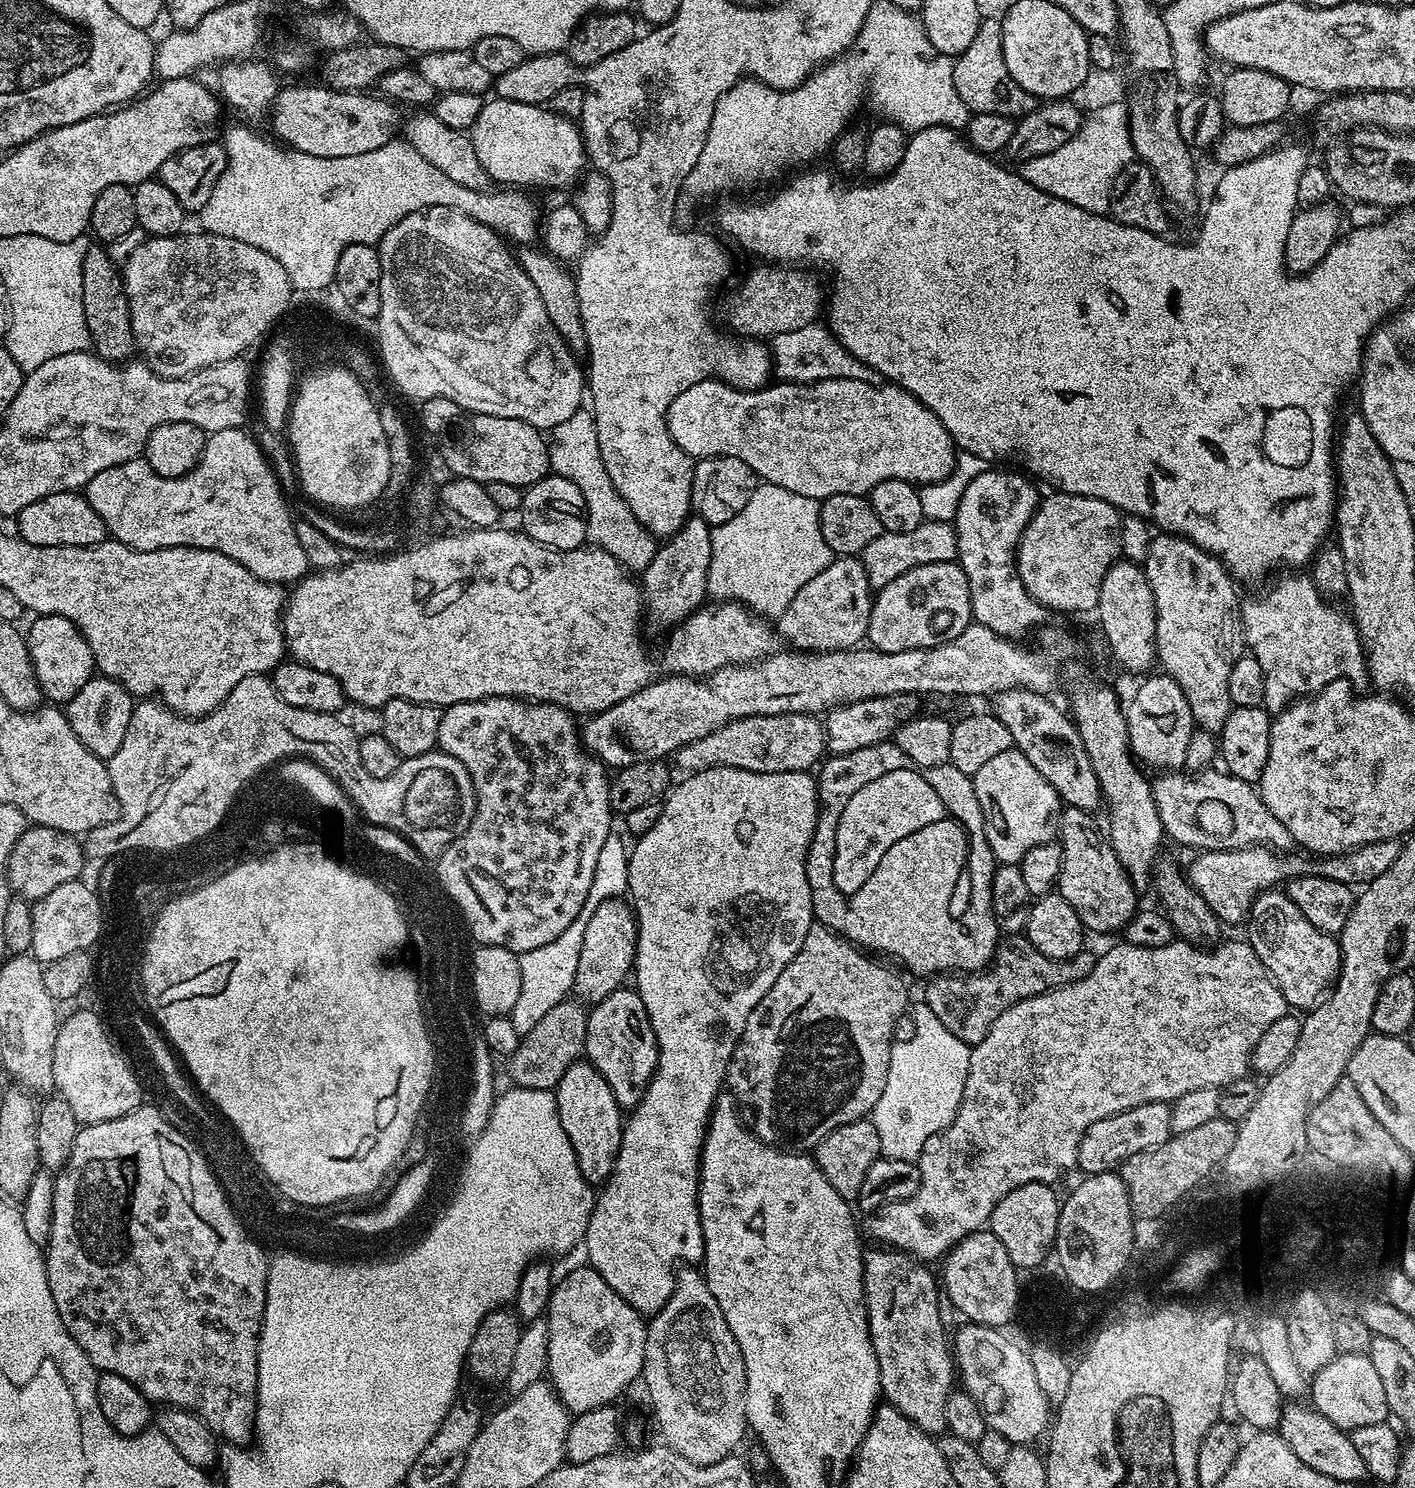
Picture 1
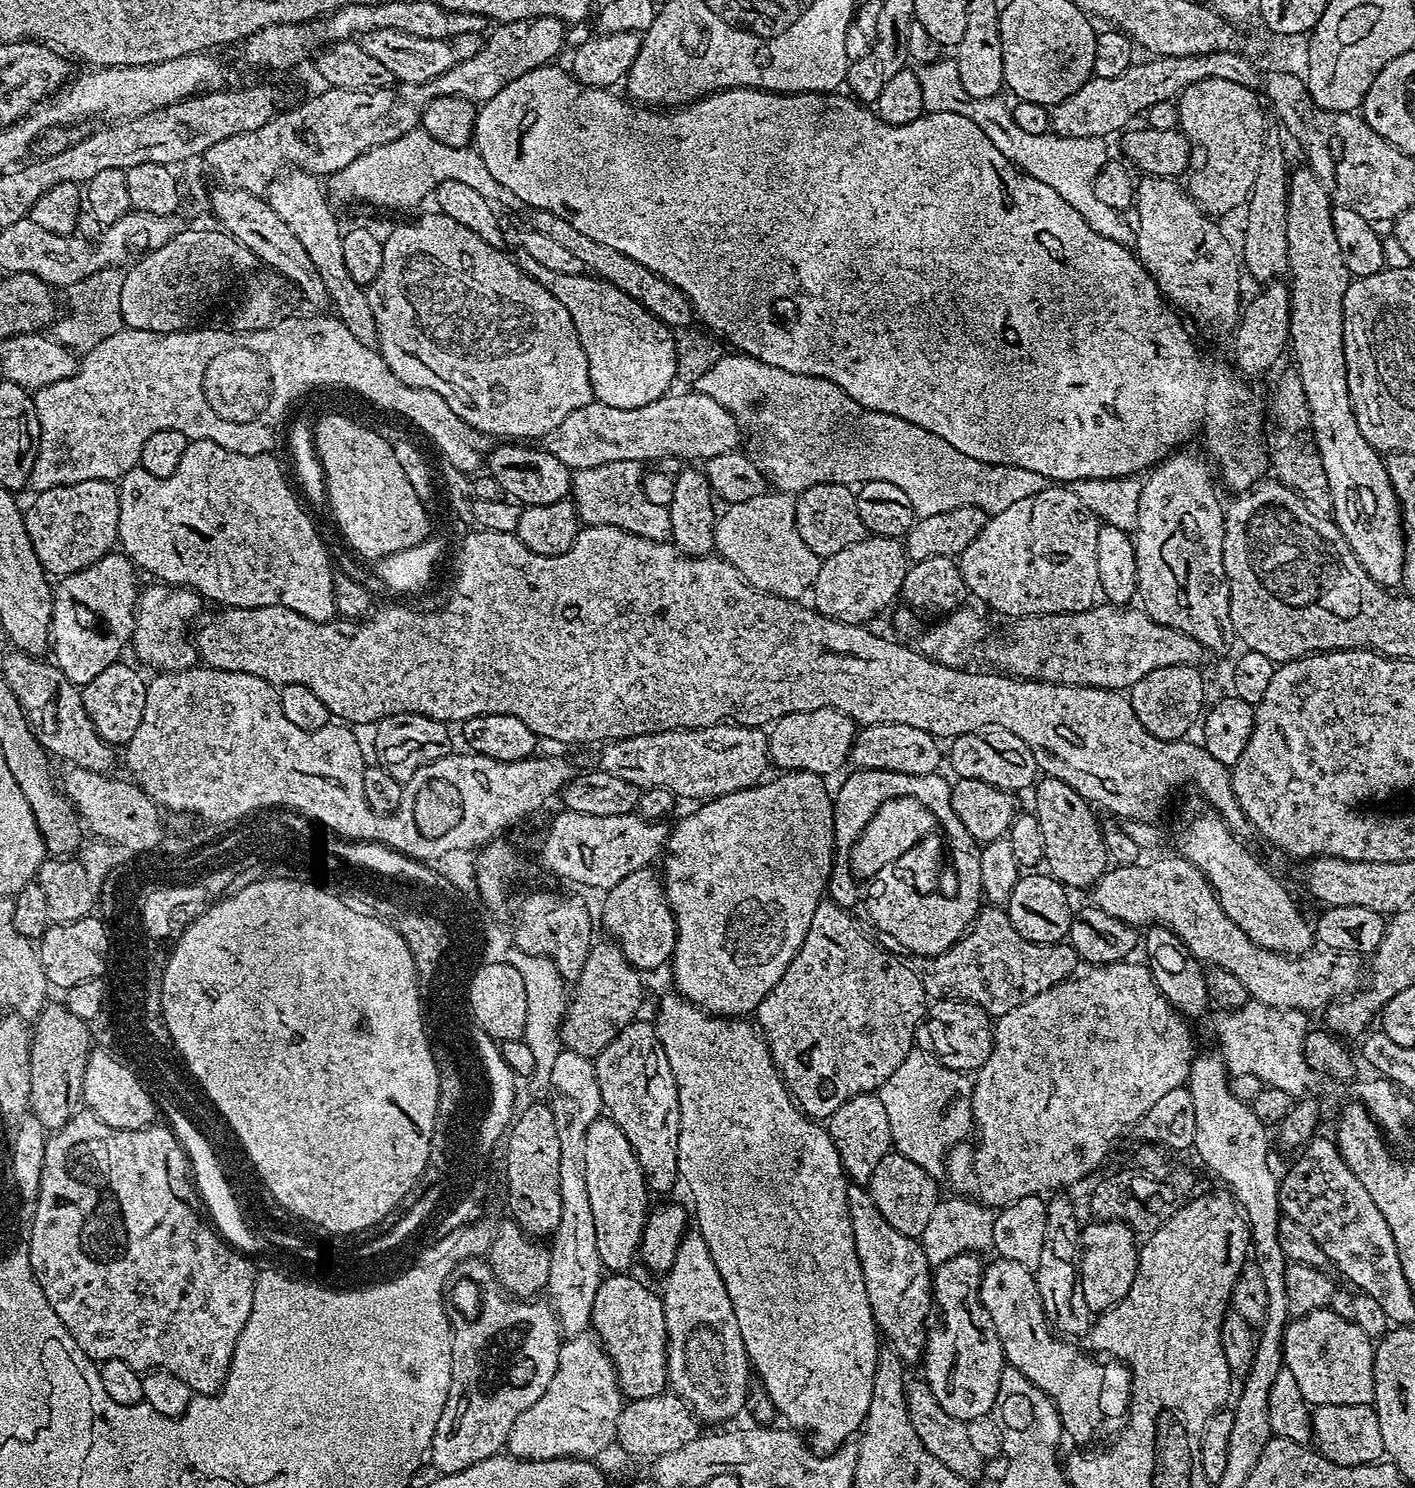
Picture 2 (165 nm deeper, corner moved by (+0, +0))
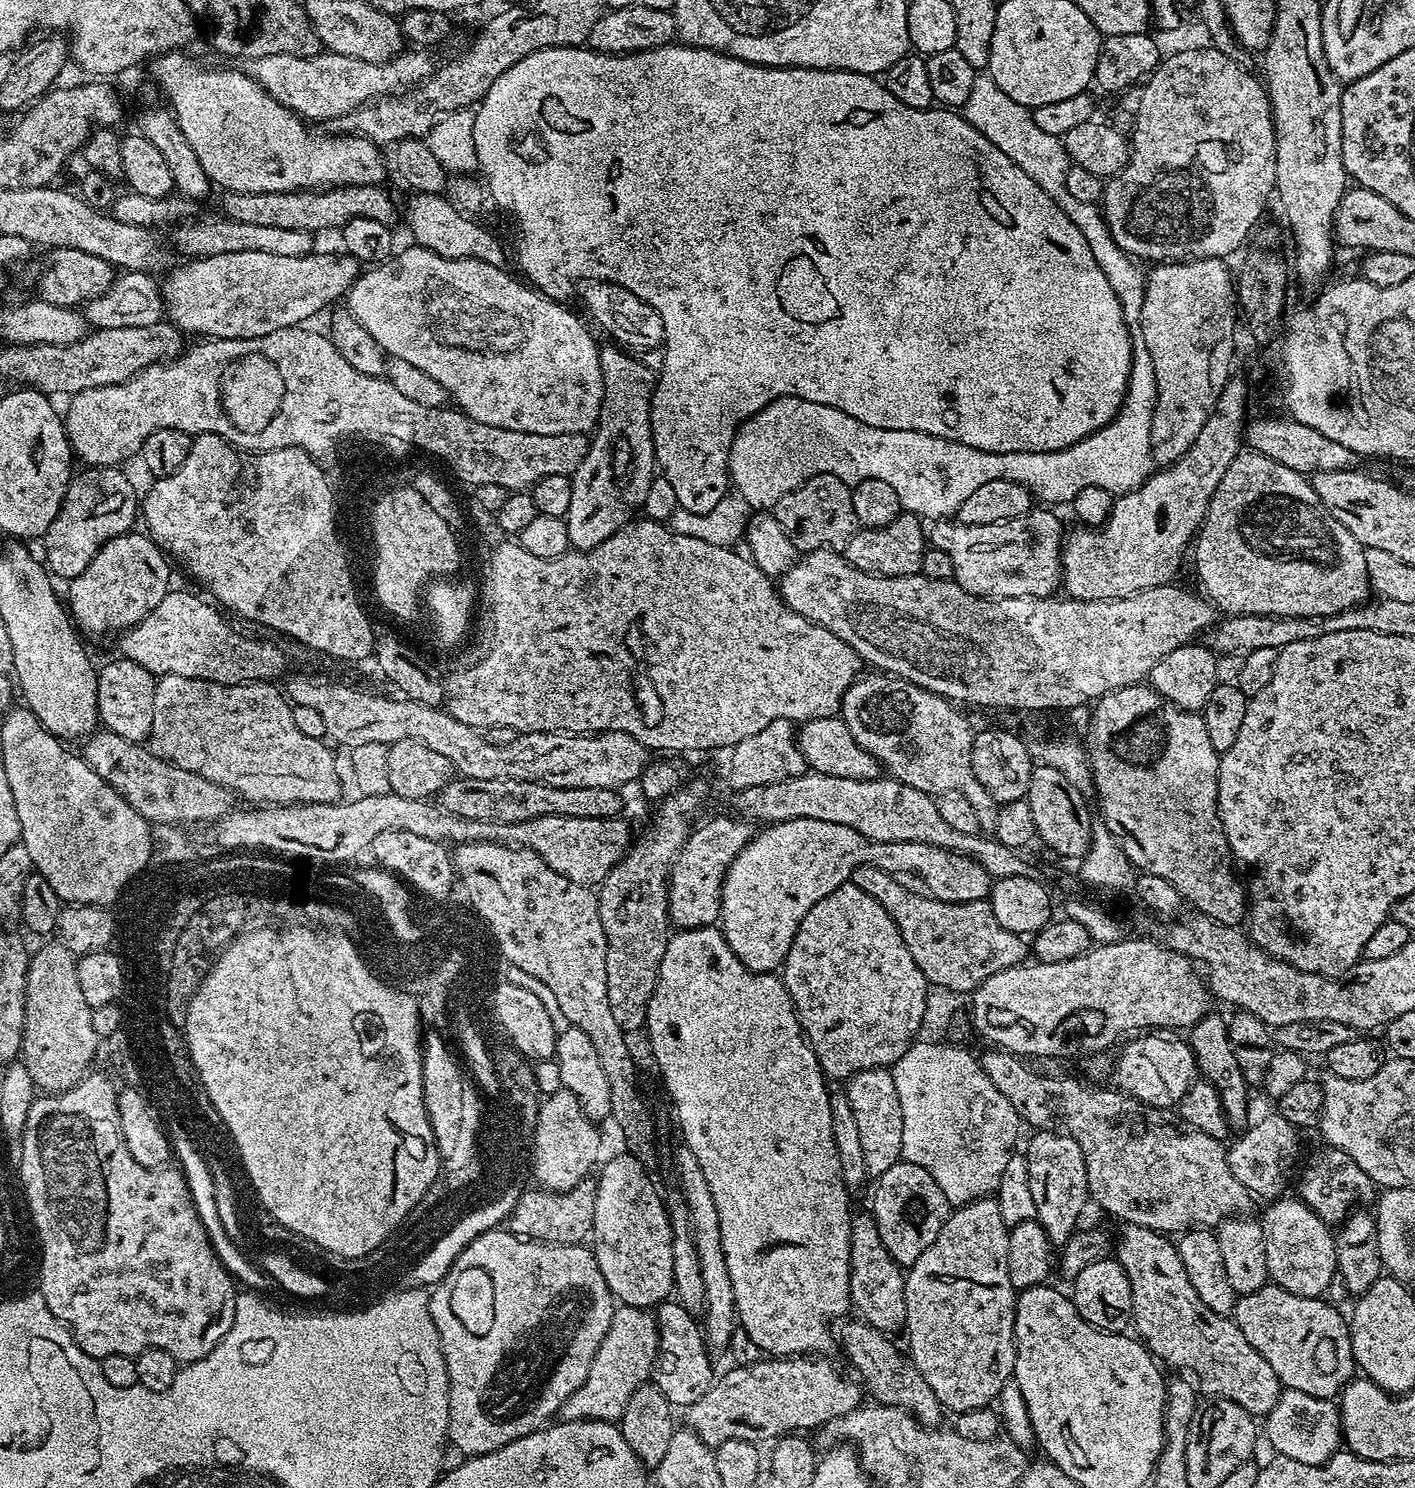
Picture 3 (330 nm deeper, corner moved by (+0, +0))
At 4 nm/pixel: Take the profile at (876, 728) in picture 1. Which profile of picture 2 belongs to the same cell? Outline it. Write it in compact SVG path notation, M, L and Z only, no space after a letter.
M833 708L786 714L767 729L768 759L784 772L809 772L825 778L849 763L858 725Z

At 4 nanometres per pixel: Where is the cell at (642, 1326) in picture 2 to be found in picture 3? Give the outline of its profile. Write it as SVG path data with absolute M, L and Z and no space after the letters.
M665 1302L655 1309L656 1327L660 1333L660 1346L650 1377L651 1383L673 1406L687 1406L698 1402L710 1387L708 1376L708 1355L701 1325L693 1313L675 1302Z

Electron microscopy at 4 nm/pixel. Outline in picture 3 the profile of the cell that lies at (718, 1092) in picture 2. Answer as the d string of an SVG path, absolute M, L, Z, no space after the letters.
M709 926L706 928L686 928L669 935L666 954L662 954L662 966L654 986L654 994L650 998L648 1007L648 1022L646 1033L648 1032L648 1044L652 1047L652 1056L656 1059L656 1064L660 1067L660 1076L664 1079L664 1088L672 1095L672 1104L676 1107L676 1120L680 1123L680 1132L684 1135L682 1140L683 1147L698 1158L698 1166L702 1168L702 1175L706 1178L706 1186L710 1188L710 1195L714 1198L714 1206L718 1208L718 1218L720 1219L720 1233L722 1234L722 1254L726 1258L726 1270L730 1270L730 1286L734 1290L734 1302L736 1303L736 1318L739 1327L744 1327L744 1332L748 1335L748 1340L756 1348L761 1348L761 1353L767 1354L772 1358L787 1358L790 1356L808 1356L809 1354L828 1354L834 1348L834 1325L841 1318L849 1315L852 1308L850 1298L850 1222L852 1212L848 1208L849 1189L844 1186L842 1170L838 1166L838 1150L834 1146L834 1130L832 1129L832 1101L830 1099L830 1088L826 1083L826 1077L820 1070L820 1064L816 1060L812 1047L804 1038L804 1031L800 1028L800 1023L796 1017L796 1007L792 1005L790 994L786 990L783 979L779 975L771 972L751 972L736 955L730 950L726 942L723 931L719 927Z

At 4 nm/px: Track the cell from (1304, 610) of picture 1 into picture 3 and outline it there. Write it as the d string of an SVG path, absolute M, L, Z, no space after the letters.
M1251 450L1241 451L1239 456L1230 462L1230 470L1222 474L1222 482L1218 482L1218 490L1214 490L1214 498L1210 498L1208 512L1204 515L1204 522L1194 540L1194 552L1196 548L1196 576L1200 579L1203 595L1211 600L1213 605L1221 613L1228 616L1297 616L1298 618L1318 618L1338 614L1342 610L1357 608L1365 603L1370 596L1368 575L1366 574L1366 558L1364 557L1364 545L1357 542L1354 534L1338 522L1322 506L1318 494L1312 489L1312 481L1305 473L1290 470L1290 466L1282 466L1282 462L1274 462L1262 454Z

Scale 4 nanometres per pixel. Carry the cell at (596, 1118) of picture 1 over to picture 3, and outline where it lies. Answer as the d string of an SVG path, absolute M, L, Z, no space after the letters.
M621 1154L616 1156L613 1160L605 1159L602 1167L599 1169L600 1176L595 1177L596 1182L596 1197L594 1198L594 1222L592 1223L591 1250L596 1256L598 1262L598 1270L602 1270L602 1278L606 1278L606 1286L612 1291L613 1297L620 1304L629 1304L635 1308L643 1308L645 1310L655 1309L657 1306L665 1303L669 1299L672 1292L672 1279L674 1278L674 1254L670 1251L670 1242L672 1241L672 1227L668 1221L668 1212L664 1209L664 1198L661 1189L656 1189L652 1185L649 1169L645 1168L642 1162L638 1161L629 1154Z

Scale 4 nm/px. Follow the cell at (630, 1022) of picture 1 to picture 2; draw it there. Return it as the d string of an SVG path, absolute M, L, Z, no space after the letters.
M644 1018L633 1020L594 1057L594 1067L603 1111L607 1119L613 1120L618 1130L626 1136L626 1142L630 1142L634 1158L644 1175L645 1185L653 1193L670 1191L675 1184L678 1184L676 1151L680 1129L680 1107L674 1076L666 1062L664 1052L660 1049L653 1025L649 1021L647 1024Z

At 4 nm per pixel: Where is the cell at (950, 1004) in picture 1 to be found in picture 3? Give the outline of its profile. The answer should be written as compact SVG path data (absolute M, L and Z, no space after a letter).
M862 864L852 872L850 883L870 894L888 911L902 934L902 942L906 942L906 950L910 950L910 958L914 958L914 966L922 970L929 985L971 994L986 978L1007 968L1017 968L1029 959L1029 941L1021 933L1006 930L994 918L991 899L951 904L933 900L927 894L919 896L896 880L899 879L891 872Z

